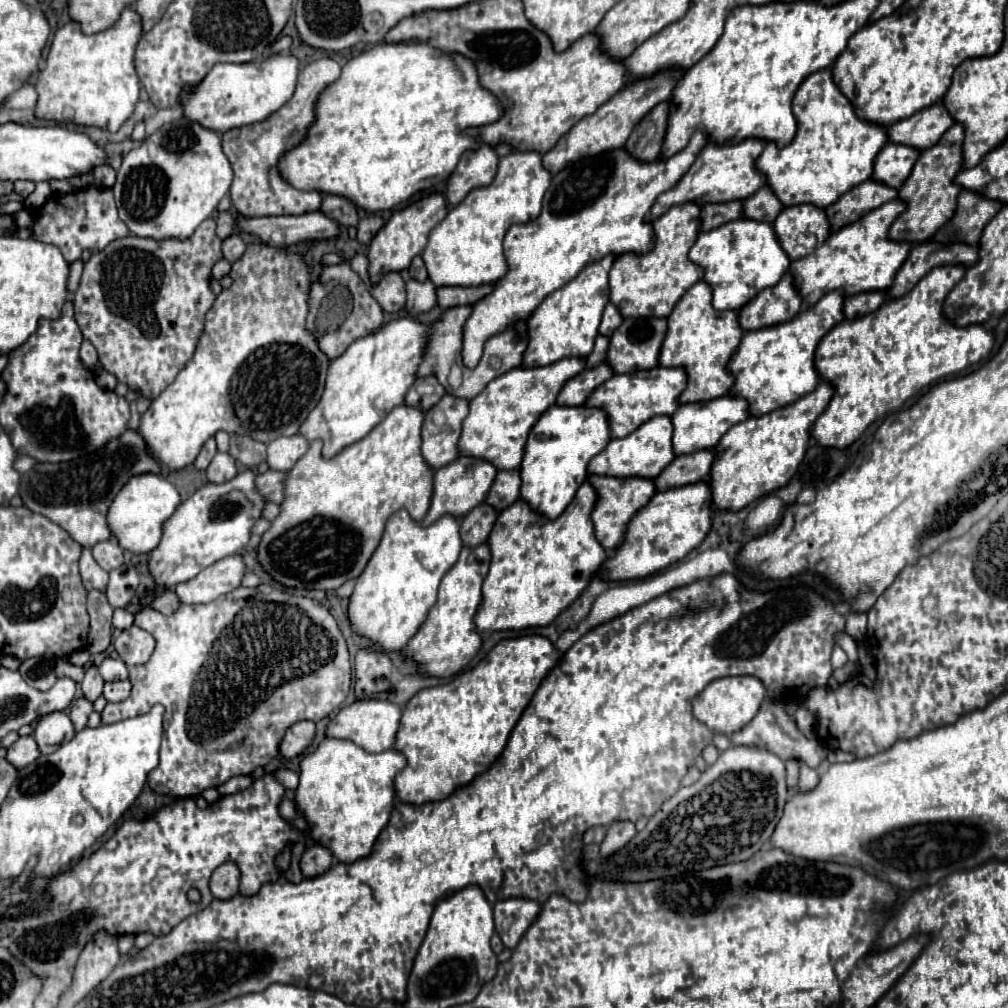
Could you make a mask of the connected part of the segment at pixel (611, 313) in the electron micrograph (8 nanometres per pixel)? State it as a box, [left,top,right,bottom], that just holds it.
[598,304,622,336]

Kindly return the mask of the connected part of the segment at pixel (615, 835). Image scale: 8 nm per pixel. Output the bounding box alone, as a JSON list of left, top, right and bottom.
[600,820,636,856]

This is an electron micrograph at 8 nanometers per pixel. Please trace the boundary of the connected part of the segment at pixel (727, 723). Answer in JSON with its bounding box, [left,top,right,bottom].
[692,676,766,734]

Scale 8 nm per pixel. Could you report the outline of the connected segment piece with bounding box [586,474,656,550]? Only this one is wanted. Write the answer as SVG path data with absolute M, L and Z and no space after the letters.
M588 474L586 482L590 482L590 486L596 490L596 506L592 510L592 524L594 524L594 534L596 540L608 550L608 548L616 548L622 544L624 540L624 532L626 532L626 524L628 520L642 508L648 504L648 500L654 496L656 488L652 480L644 480L644 478L612 478L612 476L596 476L596 474Z

